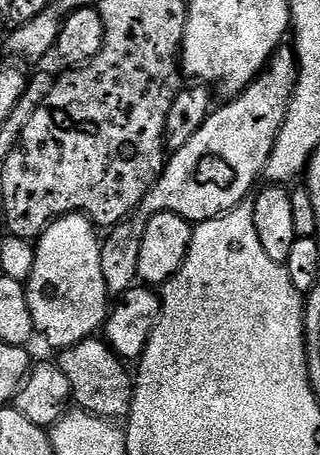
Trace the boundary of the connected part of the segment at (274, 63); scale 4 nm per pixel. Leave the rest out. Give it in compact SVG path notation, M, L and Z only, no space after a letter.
M279 46L254 83L237 96L227 99L223 108L215 107L204 126L188 138L180 151L167 159L158 181L148 190L136 211L109 229L101 241L100 266L104 270L104 286L111 297L120 297L135 287L140 242L148 218L161 212L171 212L180 214L191 225L197 226L205 220L231 212L251 195L250 187L265 169L274 149L297 80L298 58L293 47Z

